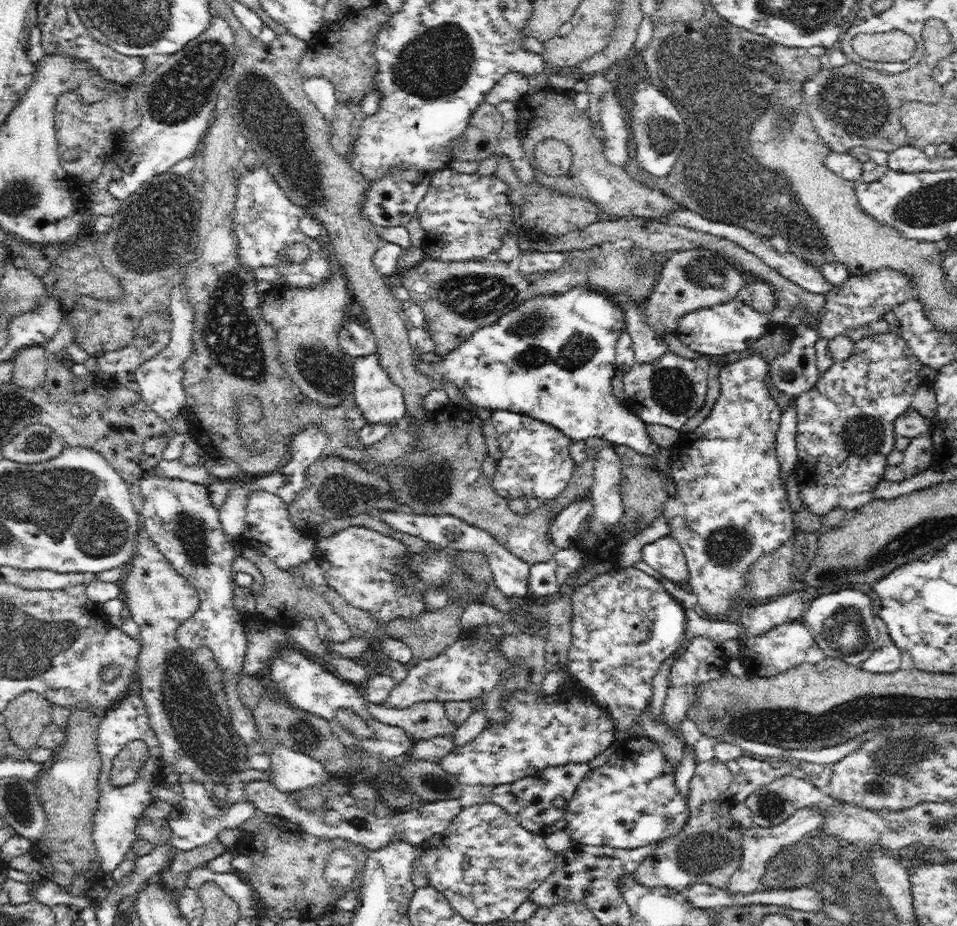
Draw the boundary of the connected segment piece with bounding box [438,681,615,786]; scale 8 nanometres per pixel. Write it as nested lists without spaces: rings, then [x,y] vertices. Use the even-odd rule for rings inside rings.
[[[578,681],[565,689],[561,686],[552,698],[552,703],[548,703],[542,692],[512,693],[504,703],[504,710],[507,712],[506,722],[490,723],[472,742],[458,747],[456,752],[446,754],[446,757],[438,763],[442,765],[442,769],[456,776],[456,780],[462,784],[496,786],[532,776],[543,768],[572,762],[589,763],[615,744],[613,718],[604,707],[596,704],[592,694],[584,690]]]

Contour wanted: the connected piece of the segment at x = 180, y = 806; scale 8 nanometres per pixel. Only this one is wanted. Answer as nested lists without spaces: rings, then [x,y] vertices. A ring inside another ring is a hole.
[[[181,781],[183,788],[182,799],[173,805],[172,812],[166,816],[171,828],[171,842],[174,849],[190,850],[209,843],[218,837],[223,830],[223,820],[220,818],[219,808],[212,803],[212,789],[196,781]]]

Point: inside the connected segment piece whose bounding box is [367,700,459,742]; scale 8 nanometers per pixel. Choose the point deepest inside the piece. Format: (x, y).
(425, 719)

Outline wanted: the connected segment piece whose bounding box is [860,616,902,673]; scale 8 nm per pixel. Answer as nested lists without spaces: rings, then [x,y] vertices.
[[[875,617],[875,624],[879,631],[877,648],[872,650],[870,658],[862,662],[861,669],[868,673],[896,673],[902,666],[901,650],[894,645],[894,641],[887,632],[887,625]]]

